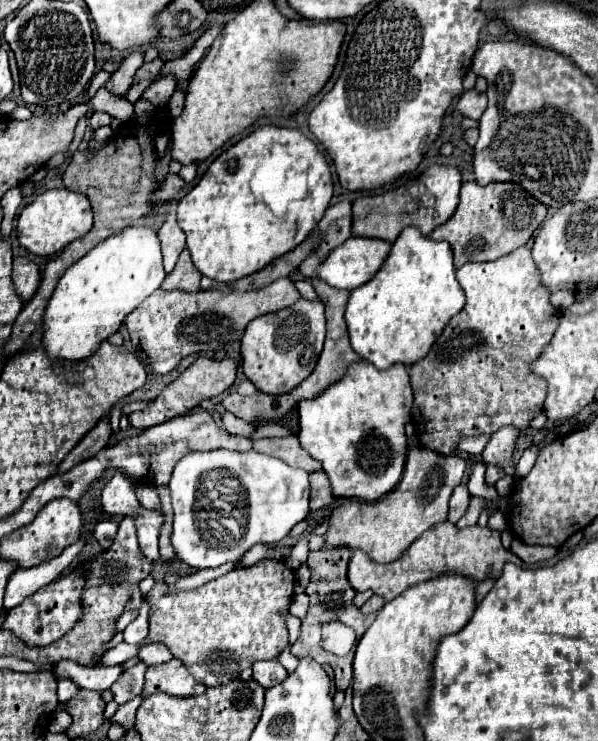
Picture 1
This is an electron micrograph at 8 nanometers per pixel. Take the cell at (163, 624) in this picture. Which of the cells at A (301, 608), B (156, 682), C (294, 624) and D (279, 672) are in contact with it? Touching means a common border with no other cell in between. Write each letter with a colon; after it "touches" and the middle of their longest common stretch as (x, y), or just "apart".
A: touches (290, 603)
B: touches (189, 672)
C: touches (287, 628)
D: touches (263, 659)

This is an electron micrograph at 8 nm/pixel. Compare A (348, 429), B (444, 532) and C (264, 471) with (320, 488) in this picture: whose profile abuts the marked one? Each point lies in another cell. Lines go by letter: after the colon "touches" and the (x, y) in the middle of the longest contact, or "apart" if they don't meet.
A: touches (330, 483)
B: apart
C: touches (310, 491)

